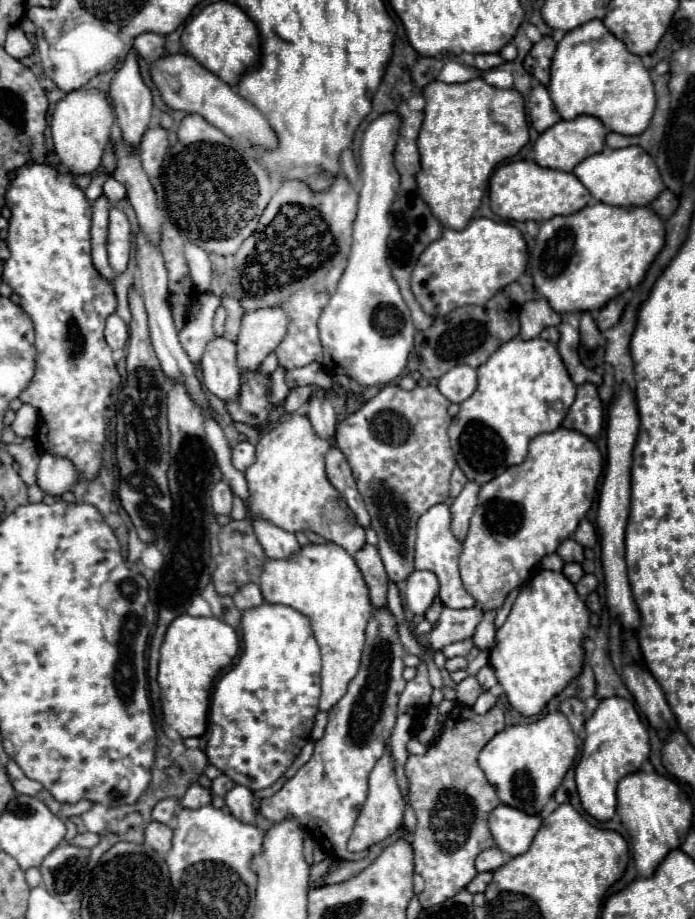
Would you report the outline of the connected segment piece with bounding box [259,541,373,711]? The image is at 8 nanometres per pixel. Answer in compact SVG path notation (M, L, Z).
M331 541L309 543L301 545L301 549L287 559L267 559L259 587L265 601L295 607L311 619L323 655L319 709L329 711L345 695L349 681L359 669L365 629L373 613L363 573L341 545Z

